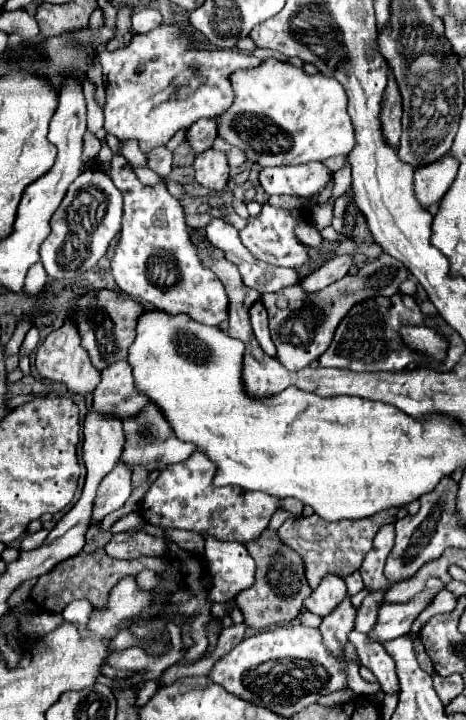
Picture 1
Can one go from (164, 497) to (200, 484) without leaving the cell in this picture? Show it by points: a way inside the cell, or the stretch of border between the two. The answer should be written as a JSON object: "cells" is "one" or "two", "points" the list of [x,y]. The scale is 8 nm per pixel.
{"cells":"one","points":[[169,496]]}

